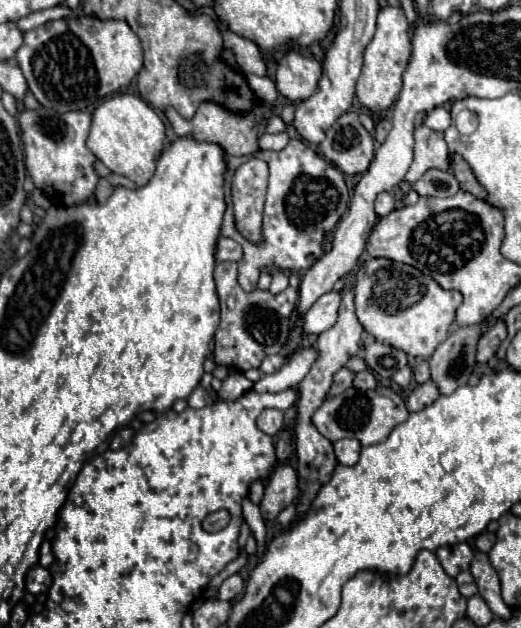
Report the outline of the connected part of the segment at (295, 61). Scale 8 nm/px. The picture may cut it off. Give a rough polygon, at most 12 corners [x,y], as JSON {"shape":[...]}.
{"shape":[[289,52],[277,66],[277,90],[293,102],[319,90],[317,60]]}

